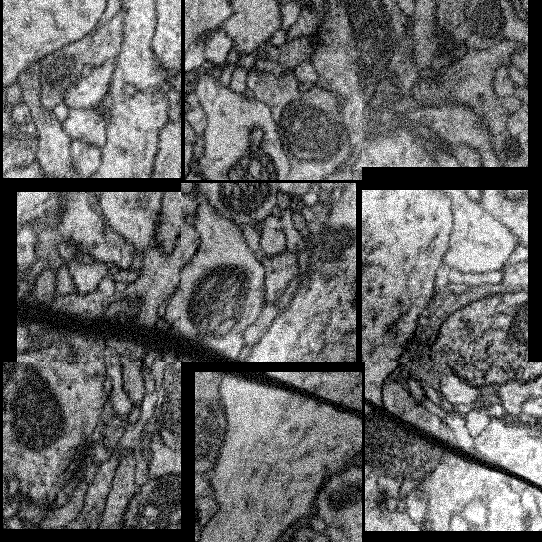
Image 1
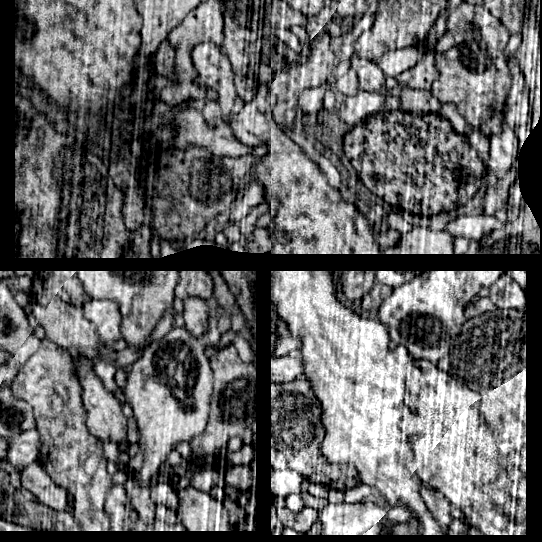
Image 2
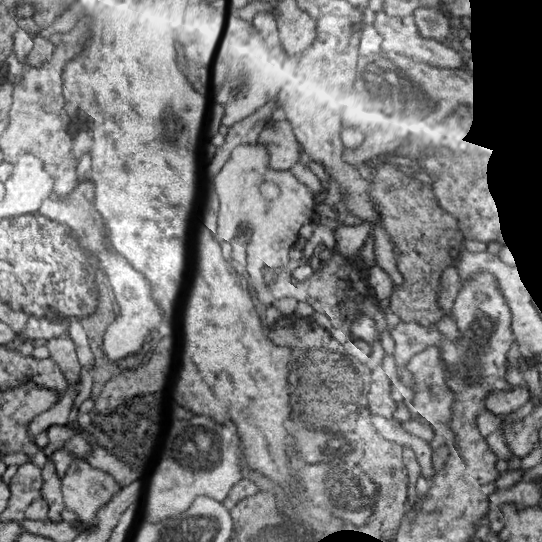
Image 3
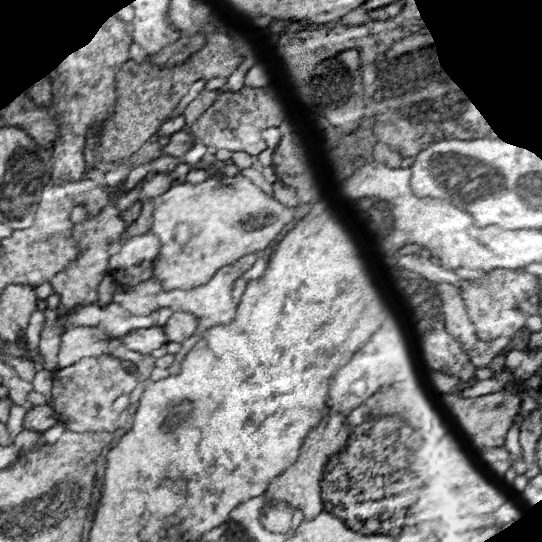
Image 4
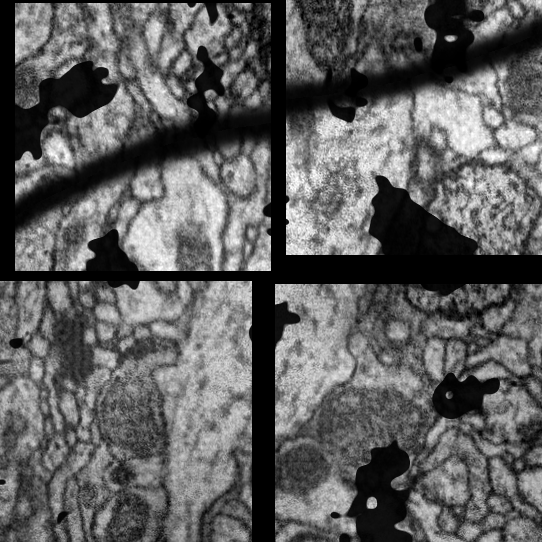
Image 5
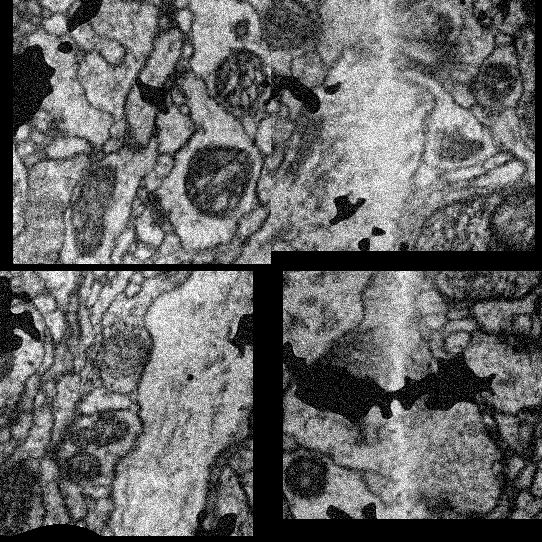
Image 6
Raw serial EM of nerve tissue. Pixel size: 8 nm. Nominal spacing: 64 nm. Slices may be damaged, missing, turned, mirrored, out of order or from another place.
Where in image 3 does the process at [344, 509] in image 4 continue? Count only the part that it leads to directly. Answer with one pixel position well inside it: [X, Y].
[37, 265]

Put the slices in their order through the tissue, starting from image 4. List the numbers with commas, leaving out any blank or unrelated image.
4, 3, 5, 2, 1, 6

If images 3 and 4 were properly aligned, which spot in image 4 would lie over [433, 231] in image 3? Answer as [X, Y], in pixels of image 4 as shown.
[134, 89]

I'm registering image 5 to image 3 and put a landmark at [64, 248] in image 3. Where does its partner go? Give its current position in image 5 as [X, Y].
[448, 202]

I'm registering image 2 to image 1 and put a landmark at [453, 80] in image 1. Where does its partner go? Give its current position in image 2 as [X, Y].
[161, 130]

